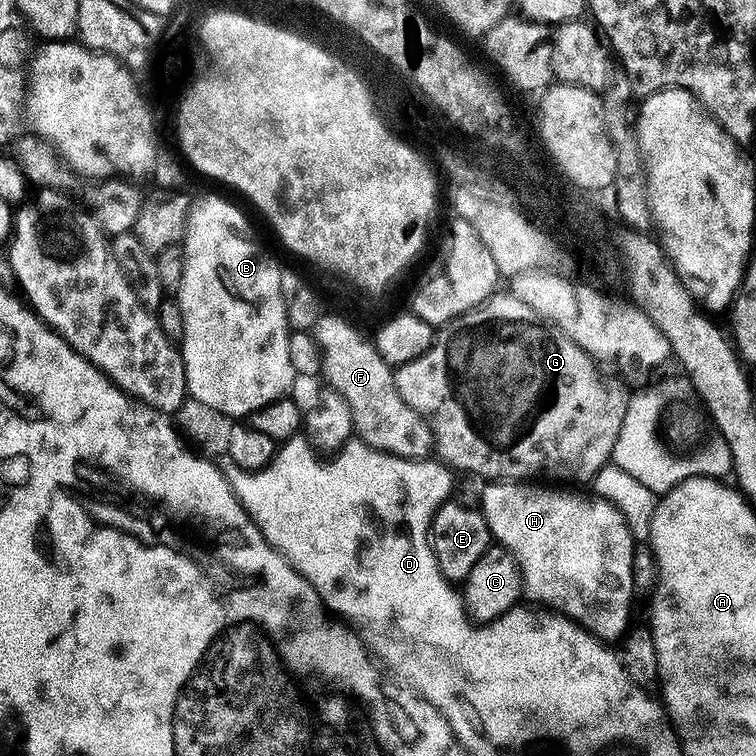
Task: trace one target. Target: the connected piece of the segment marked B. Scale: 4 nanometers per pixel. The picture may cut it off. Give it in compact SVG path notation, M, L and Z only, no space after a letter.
M204 196L192 205L192 211L188 213L188 230L184 234L182 249L184 248L184 273L180 276L180 296L178 303L182 312L182 320L185 323L185 334L182 341L182 355L186 366L186 382L188 394L193 401L217 411L218 414L240 422L243 418L250 418L258 410L270 406L274 402L285 399L288 392L298 383L298 377L294 370L294 362L290 362L290 338L292 332L288 327L288 315L286 314L286 302L282 294L282 274L285 269L266 249L260 245L256 232L252 229L250 221L244 217L244 212L236 204L223 200L220 196Z

